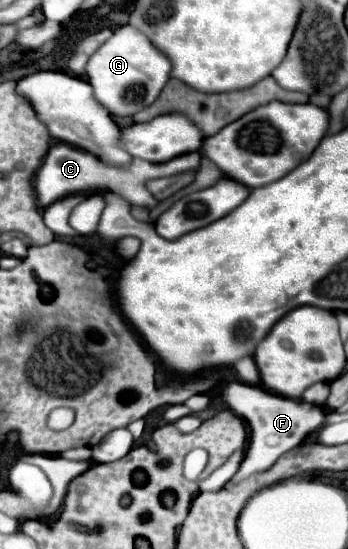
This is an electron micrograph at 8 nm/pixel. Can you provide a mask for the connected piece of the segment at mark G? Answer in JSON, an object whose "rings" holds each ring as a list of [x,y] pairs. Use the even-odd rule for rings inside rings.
{"rings":[[[130,25],[118,27],[114,35],[102,43],[86,63],[86,75],[94,89],[94,97],[114,117],[132,117],[134,113],[154,103],[164,83],[168,81],[168,73],[170,61],[160,51],[156,51],[146,35]]]}

